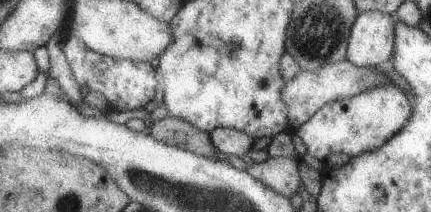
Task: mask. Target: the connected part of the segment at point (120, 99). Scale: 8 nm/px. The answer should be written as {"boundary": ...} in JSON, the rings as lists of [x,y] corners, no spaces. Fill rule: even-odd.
{"boundary":[[[71,37],[65,44],[65,52],[76,72],[76,78],[86,89],[96,90],[108,96],[108,100],[118,110],[140,110],[146,108],[156,98],[156,92],[161,83],[158,80],[158,70],[150,62],[135,62],[129,59],[116,59],[92,50],[82,38]]]}

